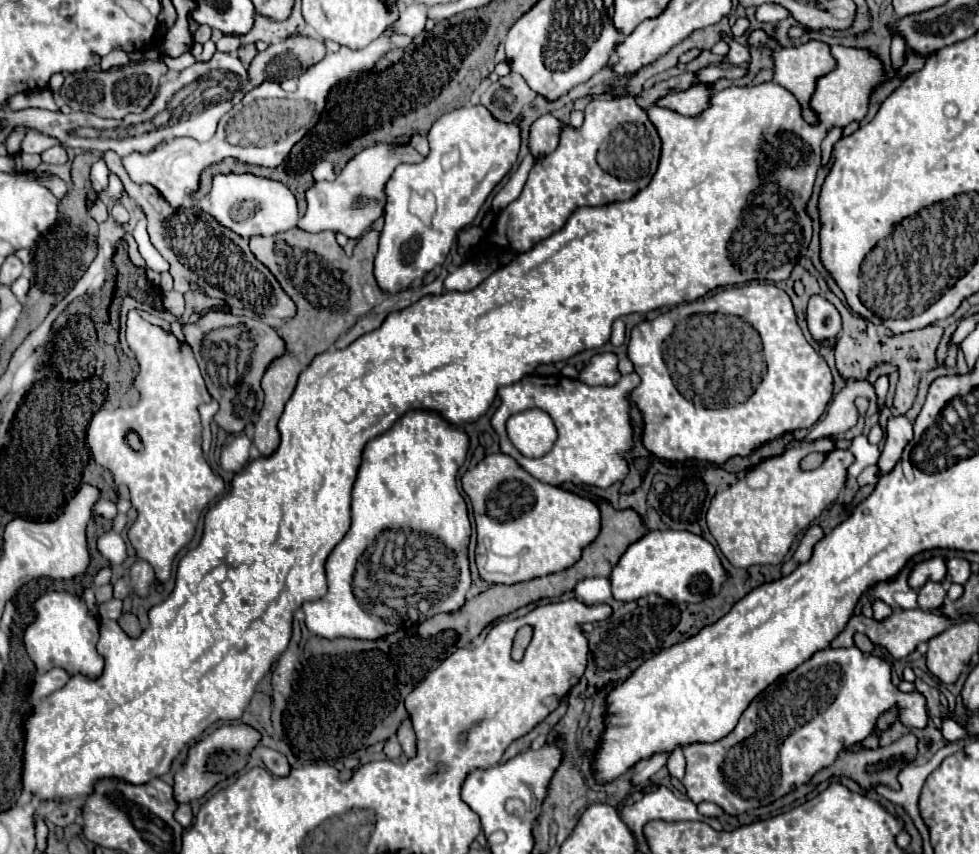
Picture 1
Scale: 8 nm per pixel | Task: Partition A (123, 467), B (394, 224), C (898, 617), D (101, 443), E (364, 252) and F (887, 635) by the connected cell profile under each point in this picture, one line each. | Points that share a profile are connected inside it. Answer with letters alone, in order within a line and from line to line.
A D
B
C F
E

